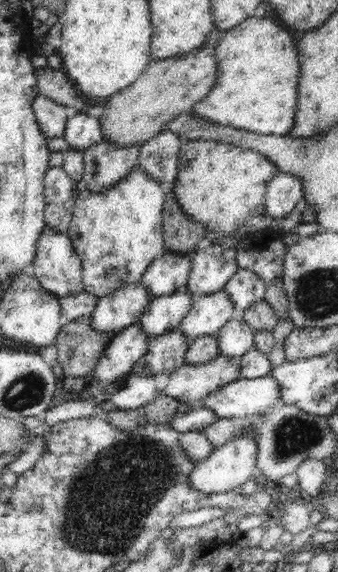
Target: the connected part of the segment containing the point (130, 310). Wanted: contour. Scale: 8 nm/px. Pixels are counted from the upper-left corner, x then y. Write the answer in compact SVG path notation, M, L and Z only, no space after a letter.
M141 283L124 284L96 301L90 316L92 328L96 332L118 333L139 322L152 299Z

